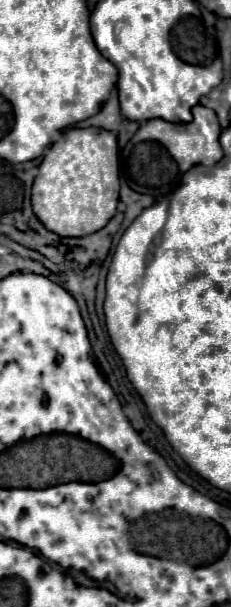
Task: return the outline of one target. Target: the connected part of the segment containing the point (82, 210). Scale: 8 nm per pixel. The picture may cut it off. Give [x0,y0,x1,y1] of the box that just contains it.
[32,127,118,237]

